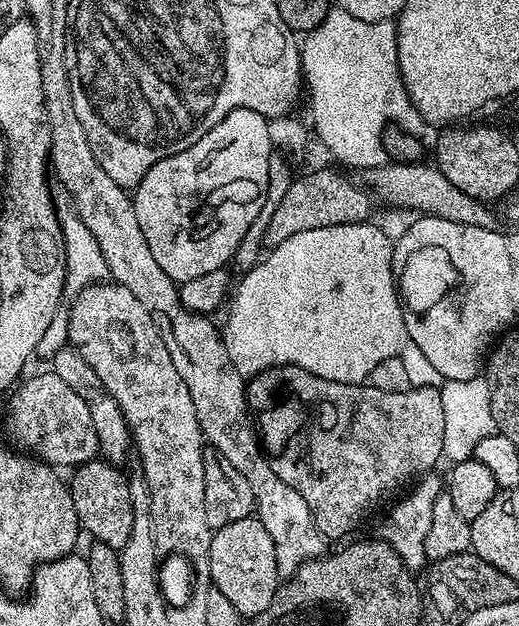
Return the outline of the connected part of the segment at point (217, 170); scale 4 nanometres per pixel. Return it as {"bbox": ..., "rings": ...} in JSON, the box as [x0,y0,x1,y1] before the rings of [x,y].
{"bbox":[133,109,272,285],"rings":[[[235,109],[224,117],[224,121],[212,125],[196,145],[188,145],[188,149],[156,161],[133,188],[136,221],[140,221],[144,241],[148,241],[148,249],[160,269],[164,269],[175,283],[181,285],[192,281],[192,277],[204,277],[204,273],[223,270],[233,260],[266,197],[272,158],[270,147],[270,123],[266,118],[260,113],[252,113],[252,109]]]}

